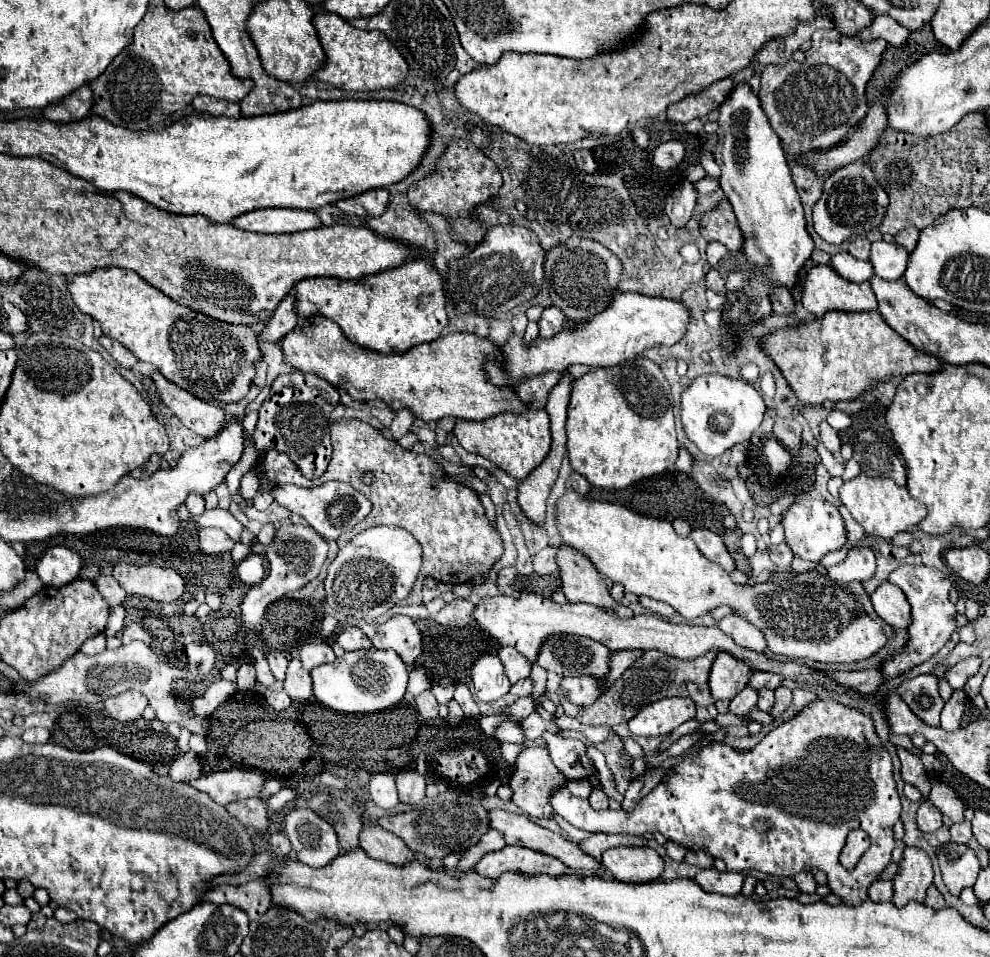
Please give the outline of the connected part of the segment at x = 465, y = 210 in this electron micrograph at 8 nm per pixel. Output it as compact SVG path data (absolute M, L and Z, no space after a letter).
M457 139L449 143L445 157L437 165L437 171L421 185L409 189L409 203L421 211L433 211L445 215L455 229L453 233L455 239L467 241L469 245L479 245L485 237L485 231L477 223L469 221L469 213L479 203L493 197L499 191L499 187L501 187L501 173L497 171L497 165L491 159L487 159L473 143Z

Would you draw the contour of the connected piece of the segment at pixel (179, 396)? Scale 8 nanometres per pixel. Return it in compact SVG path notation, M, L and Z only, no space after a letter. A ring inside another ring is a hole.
M155 371L151 377L157 385L161 401L179 417L179 421L185 427L193 429L195 433L199 433L207 439L215 437L223 429L225 411L221 407L215 407L213 403L203 401L203 399L179 389L171 381L167 381L159 371Z

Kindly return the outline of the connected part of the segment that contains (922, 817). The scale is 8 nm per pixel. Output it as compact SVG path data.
M925 801L917 809L917 825L923 833L935 833L943 823L941 823L941 811L931 803Z

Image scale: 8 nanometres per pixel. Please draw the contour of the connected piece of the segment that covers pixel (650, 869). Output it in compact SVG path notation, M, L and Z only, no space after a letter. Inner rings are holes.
M619 847L603 853L603 867L617 881L655 881L665 869L663 857L651 847Z

